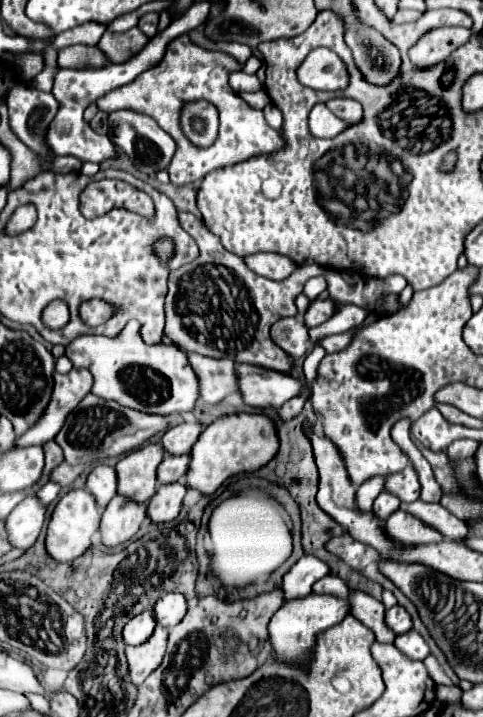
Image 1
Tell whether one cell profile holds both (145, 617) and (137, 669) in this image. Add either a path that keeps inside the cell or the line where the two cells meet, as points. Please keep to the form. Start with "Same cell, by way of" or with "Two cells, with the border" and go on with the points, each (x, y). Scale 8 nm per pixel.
Two cells, with the border (125, 646), (139, 646), (140, 644), (143, 644), (144, 642), (146, 642), (146, 640), (150, 639), (150, 636), (154, 633), (155, 627), (157, 625)

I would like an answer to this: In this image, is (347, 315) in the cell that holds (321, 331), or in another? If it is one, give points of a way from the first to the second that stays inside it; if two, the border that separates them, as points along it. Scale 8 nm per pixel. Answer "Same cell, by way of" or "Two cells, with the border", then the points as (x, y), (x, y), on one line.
Same cell, by way of (334, 326)

